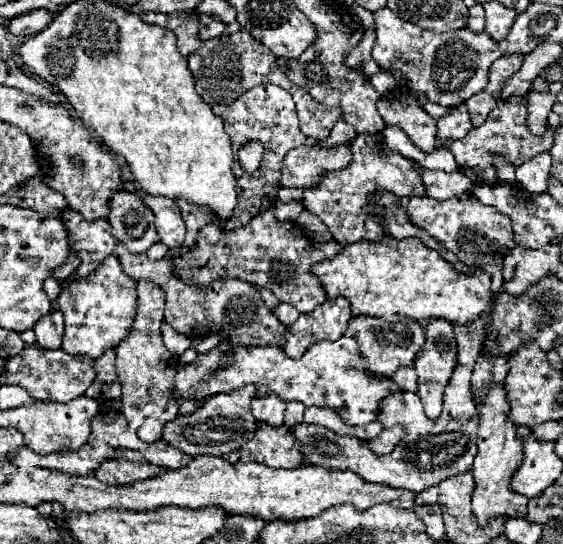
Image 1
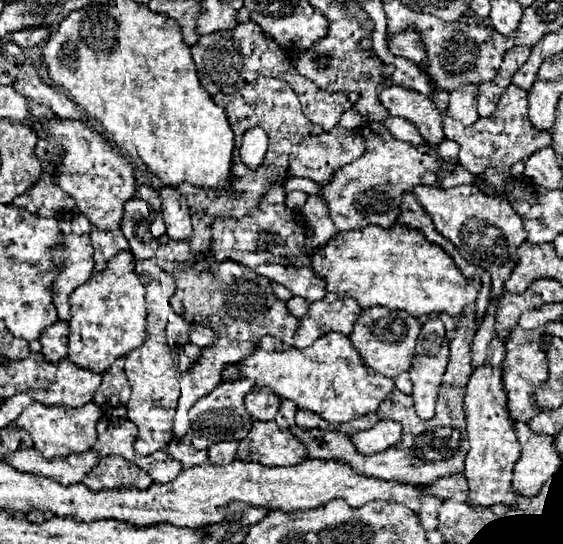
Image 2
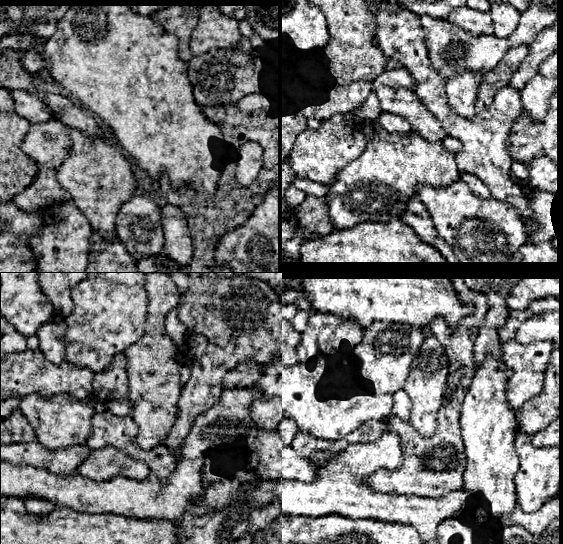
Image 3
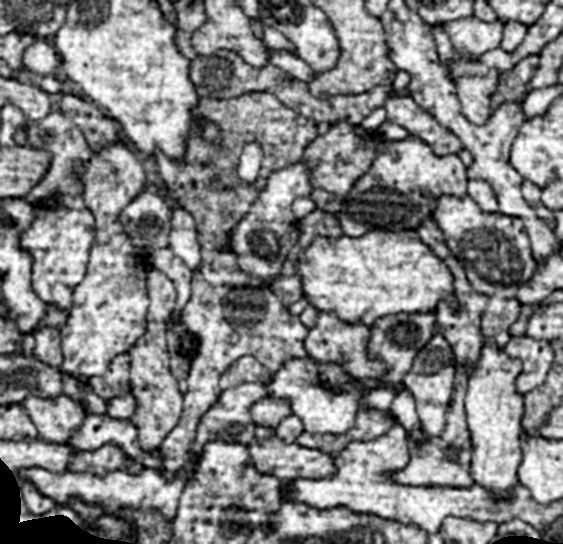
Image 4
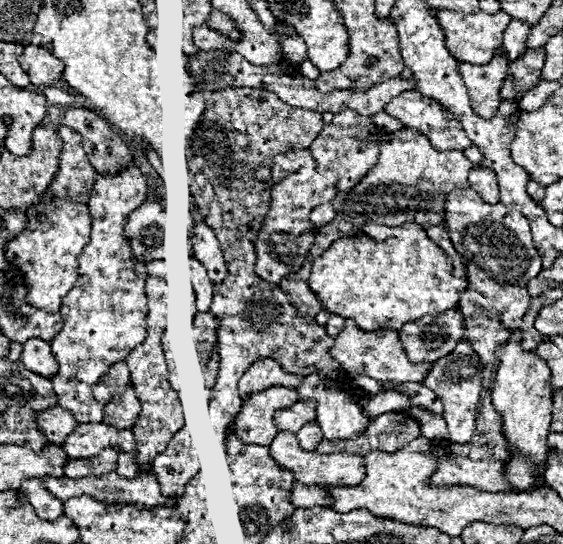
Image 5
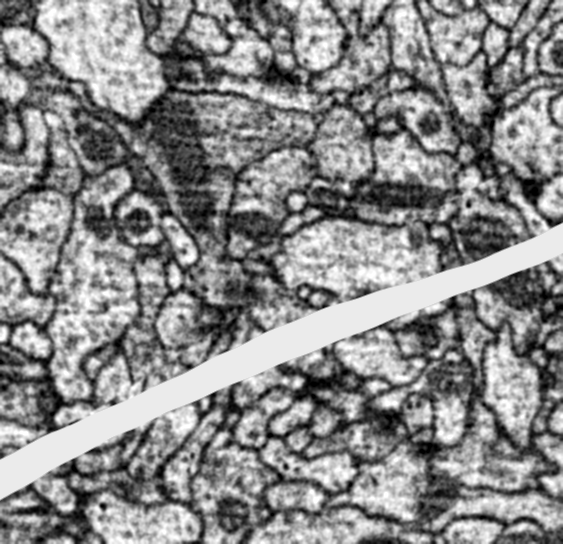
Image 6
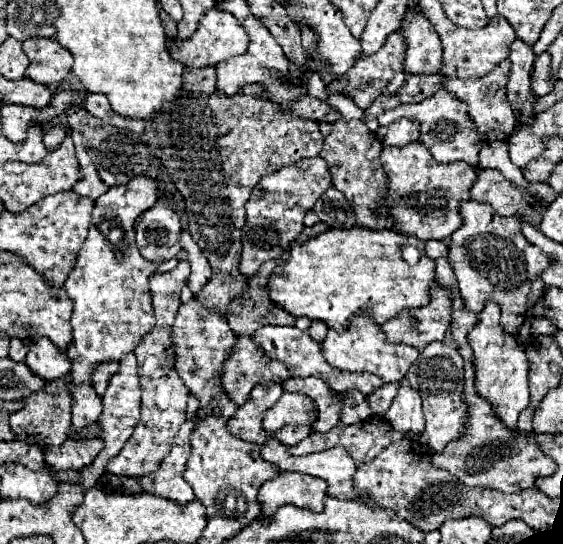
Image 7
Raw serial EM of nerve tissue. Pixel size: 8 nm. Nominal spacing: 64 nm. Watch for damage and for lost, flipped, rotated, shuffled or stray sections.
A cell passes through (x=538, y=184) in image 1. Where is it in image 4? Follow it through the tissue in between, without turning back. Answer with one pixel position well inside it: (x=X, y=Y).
(x=558, y=196)

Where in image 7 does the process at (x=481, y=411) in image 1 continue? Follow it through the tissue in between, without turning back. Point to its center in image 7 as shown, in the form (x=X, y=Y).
(x=502, y=369)

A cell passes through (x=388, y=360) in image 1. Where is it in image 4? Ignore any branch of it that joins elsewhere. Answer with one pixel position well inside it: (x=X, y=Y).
(x=397, y=338)

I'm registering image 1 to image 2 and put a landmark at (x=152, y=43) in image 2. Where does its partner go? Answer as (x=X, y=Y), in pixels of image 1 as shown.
(x=147, y=54)

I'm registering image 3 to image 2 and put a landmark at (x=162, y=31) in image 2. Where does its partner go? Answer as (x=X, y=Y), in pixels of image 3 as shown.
(x=160, y=44)

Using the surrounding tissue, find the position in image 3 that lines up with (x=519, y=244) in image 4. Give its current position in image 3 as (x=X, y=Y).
(x=513, y=234)

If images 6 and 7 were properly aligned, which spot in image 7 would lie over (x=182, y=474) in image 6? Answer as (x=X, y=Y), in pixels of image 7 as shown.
(x=174, y=468)

